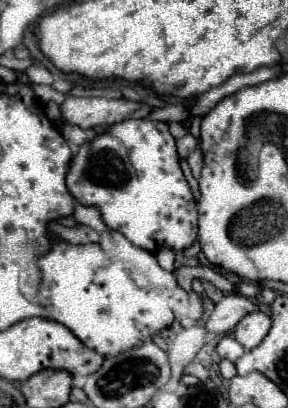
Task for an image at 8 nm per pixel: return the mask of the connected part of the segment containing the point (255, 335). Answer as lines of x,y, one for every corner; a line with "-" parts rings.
261,310
251,312
235,326
235,338
245,350
251,350
267,336
269,328
271,328
271,318
265,312

